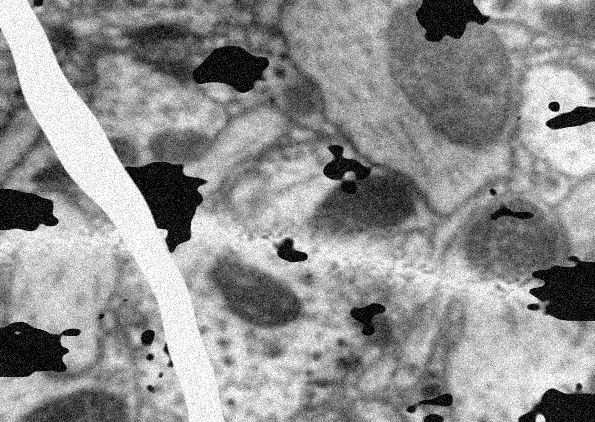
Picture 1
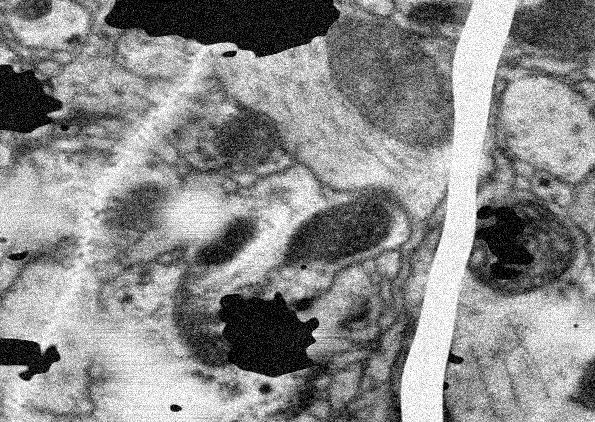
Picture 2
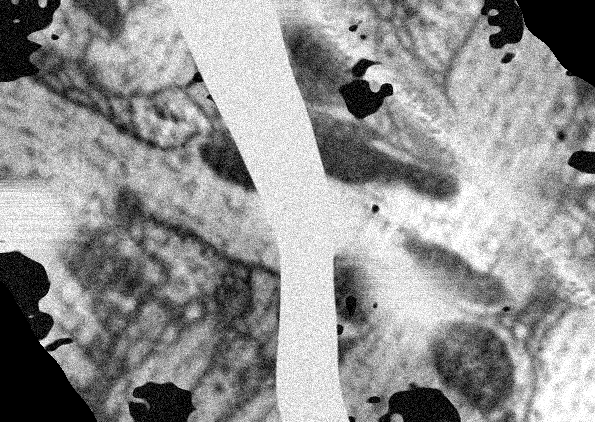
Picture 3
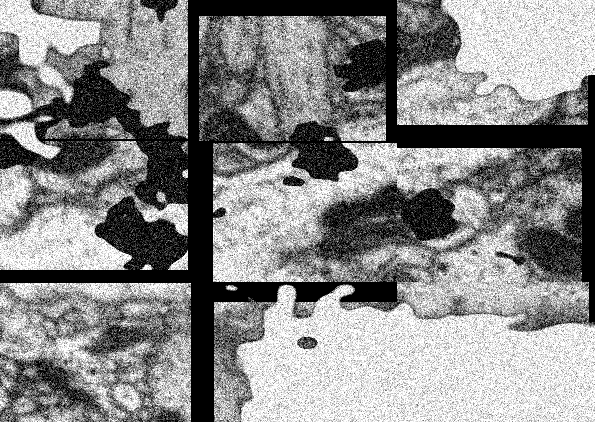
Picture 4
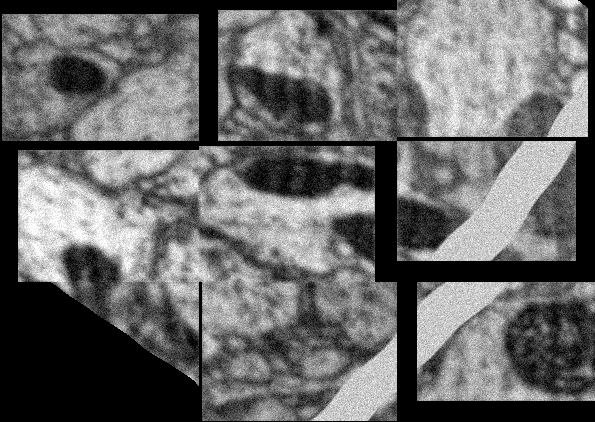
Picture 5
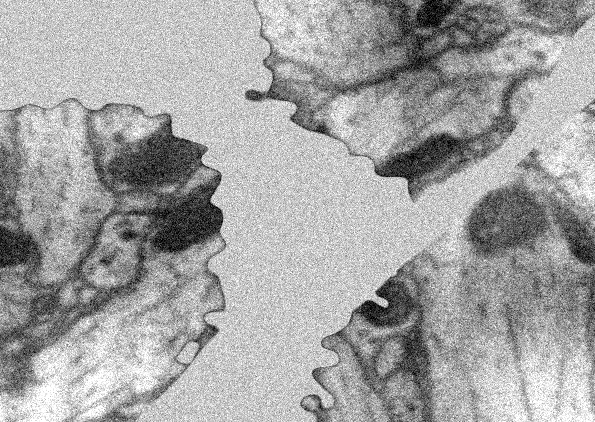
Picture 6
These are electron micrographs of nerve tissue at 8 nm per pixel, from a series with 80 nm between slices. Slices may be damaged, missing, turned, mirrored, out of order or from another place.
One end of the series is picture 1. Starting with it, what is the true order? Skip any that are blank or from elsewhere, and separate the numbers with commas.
1, 2, 5, 3, 6, 4

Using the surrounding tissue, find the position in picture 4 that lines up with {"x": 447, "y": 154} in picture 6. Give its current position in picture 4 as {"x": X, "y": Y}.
{"x": 106, "y": 191}

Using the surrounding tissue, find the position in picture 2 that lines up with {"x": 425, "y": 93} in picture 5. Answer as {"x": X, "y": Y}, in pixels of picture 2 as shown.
{"x": 265, "y": 106}

